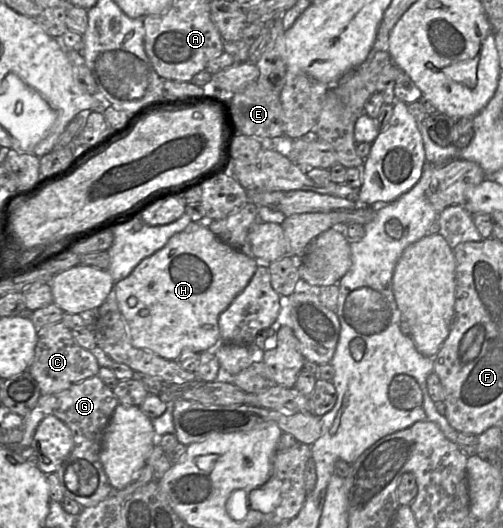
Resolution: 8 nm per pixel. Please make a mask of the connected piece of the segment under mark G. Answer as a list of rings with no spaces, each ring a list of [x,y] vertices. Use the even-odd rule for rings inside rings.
[[[98,375],[87,378],[70,388],[55,394],[41,395],[32,411],[24,418],[24,434],[17,446],[19,450],[30,449],[35,431],[47,416],[55,416],[71,430],[74,446],[56,474],[67,496],[77,501],[83,508],[95,506],[109,497],[114,489],[100,460],[102,439],[105,429],[120,404],[117,397]]]

